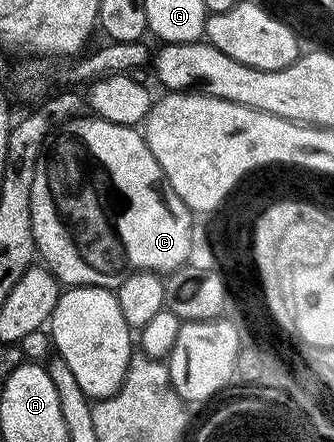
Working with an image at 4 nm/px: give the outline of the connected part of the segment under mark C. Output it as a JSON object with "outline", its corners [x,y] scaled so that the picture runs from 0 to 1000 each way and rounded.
{"outline":[[[243,260],[222,271],[198,274],[138,317],[123,348],[114,353],[114,367],[105,369],[105,391],[93,416],[93,514],[99,516],[108,570],[120,586],[126,581],[135,588],[126,590],[132,606],[144,609],[171,629],[174,638],[195,649],[249,645],[347,654],[383,622],[407,613],[509,618],[536,602],[557,597],[566,588],[575,550],[578,486],[551,462],[533,455],[518,459],[515,473],[494,457],[491,441],[482,439],[482,419],[488,428],[488,394],[476,369],[458,362],[431,308],[401,285],[311,274],[287,260]]]}

